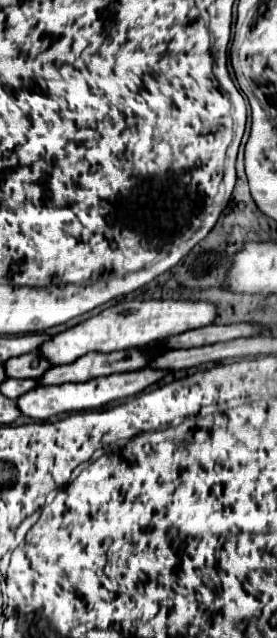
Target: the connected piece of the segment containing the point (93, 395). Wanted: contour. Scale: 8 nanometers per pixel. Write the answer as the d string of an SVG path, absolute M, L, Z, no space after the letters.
M144 367L138 371L126 371L126 373L116 373L116 375L108 375L108 377L96 377L96 379L90 379L88 383L80 383L80 385L78 383L64 383L64 385L56 385L56 387L36 387L18 399L18 407L20 407L22 415L44 421L44 419L54 417L54 415L101 408L110 403L110 397L114 397L114 401L116 401L116 399L138 395L146 387L150 387L152 383L164 379L168 373L170 371L152 371L150 367Z

